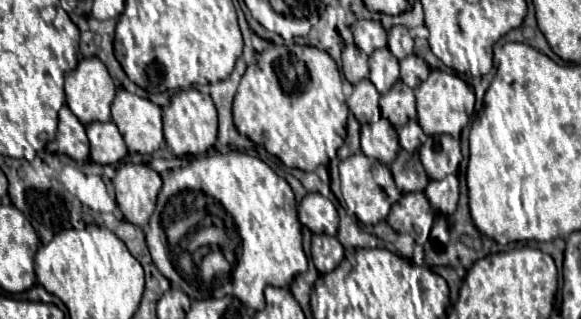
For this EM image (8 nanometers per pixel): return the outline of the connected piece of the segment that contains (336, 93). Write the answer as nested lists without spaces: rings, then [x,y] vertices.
[[[303,46],[303,52],[297,52],[295,48],[295,54],[299,54],[299,60],[307,66],[311,86],[297,94],[286,93],[277,84],[277,75],[269,62],[276,52],[263,53],[259,66],[251,64],[245,70],[233,100],[233,122],[239,134],[261,144],[285,166],[313,172],[317,166],[328,165],[336,158],[346,137],[349,109],[343,94],[343,77],[327,52],[311,46]]]

